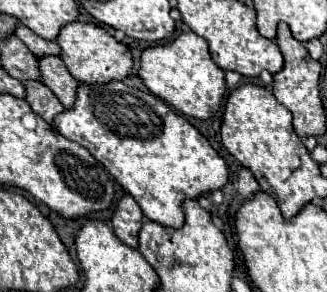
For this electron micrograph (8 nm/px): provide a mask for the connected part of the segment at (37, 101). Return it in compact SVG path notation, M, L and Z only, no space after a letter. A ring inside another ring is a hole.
M27 79L25 83L25 101L31 105L33 113L43 117L47 123L53 121L55 113L61 113L65 107L59 103L59 99L51 93L49 87L45 87L41 81Z

